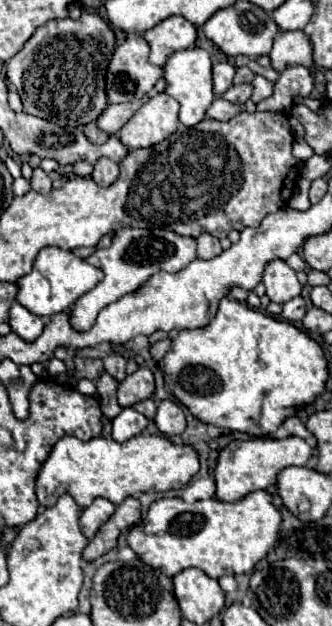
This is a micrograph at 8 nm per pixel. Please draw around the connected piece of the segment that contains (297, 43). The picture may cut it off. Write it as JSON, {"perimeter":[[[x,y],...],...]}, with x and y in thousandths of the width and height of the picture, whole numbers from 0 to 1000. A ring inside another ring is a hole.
{"perimeter":[[[840,51],[828,58],[810,93],[816,93],[816,109],[834,112],[840,118],[895,102],[937,109],[943,105],[937,67],[925,64],[919,51]]]}

